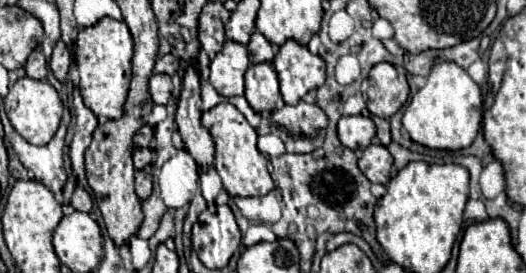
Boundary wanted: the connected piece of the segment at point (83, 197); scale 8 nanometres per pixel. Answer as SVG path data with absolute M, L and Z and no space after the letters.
M79 186L79 188L75 190L73 198L71 198L71 206L73 206L75 210L79 210L79 212L91 212L93 200L91 200L91 196Z

